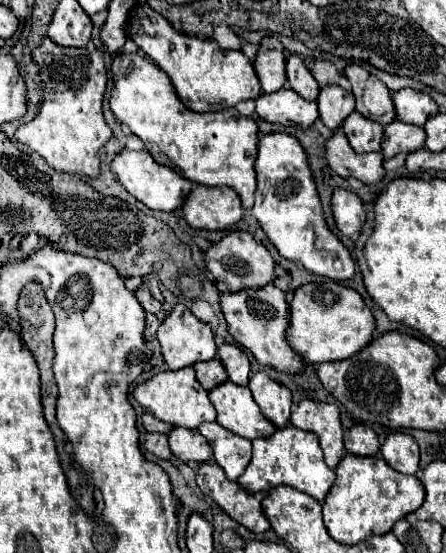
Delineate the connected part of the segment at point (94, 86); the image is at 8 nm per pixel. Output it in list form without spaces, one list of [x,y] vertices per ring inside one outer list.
[[[44,36],[42,44],[32,50],[32,60],[40,68],[40,108],[32,122],[18,126],[16,138],[38,152],[54,170],[84,174],[96,178],[100,172],[98,150],[112,136],[102,114],[102,98],[106,90],[106,66],[102,50],[64,48]]]

